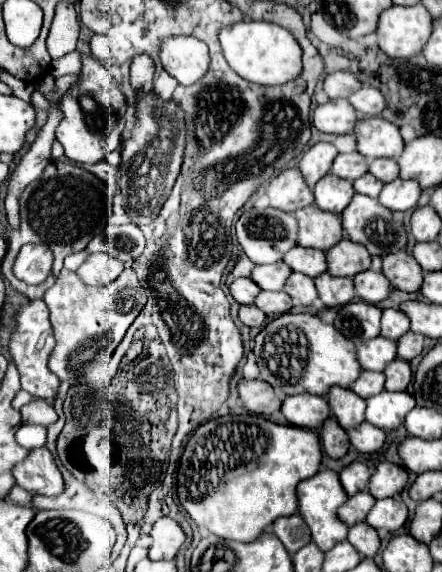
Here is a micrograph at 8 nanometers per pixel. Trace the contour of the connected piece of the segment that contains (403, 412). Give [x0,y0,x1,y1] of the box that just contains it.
[366,391,416,433]

